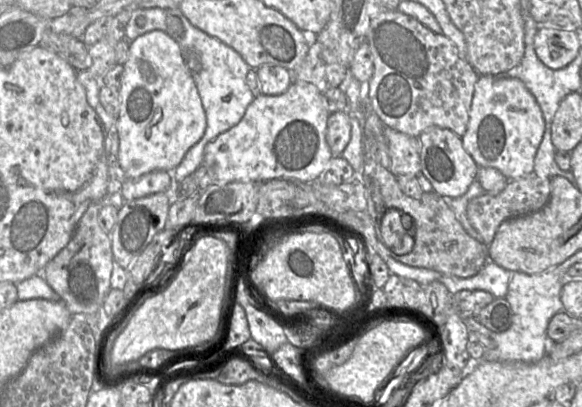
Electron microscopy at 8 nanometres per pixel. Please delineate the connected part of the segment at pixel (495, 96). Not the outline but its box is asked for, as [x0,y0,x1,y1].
[462,75,545,180]

